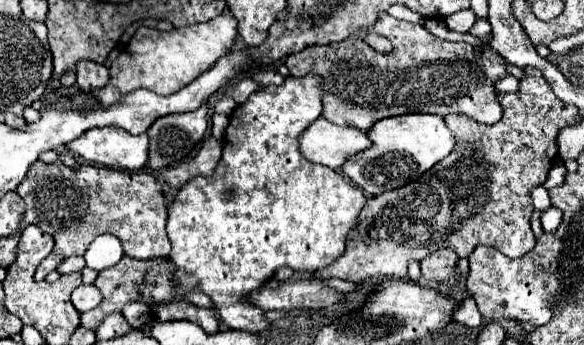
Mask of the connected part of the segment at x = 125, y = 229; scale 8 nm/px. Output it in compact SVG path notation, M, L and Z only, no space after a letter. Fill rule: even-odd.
M34 161L34 165L30 165L28 169L28 175L18 187L22 187L22 199L26 205L20 229L24 229L26 225L38 225L44 233L50 233L54 237L52 253L36 269L34 275L36 281L42 281L50 271L54 271L62 259L70 255L84 255L94 237L102 233L116 235L122 241L124 255L132 259L168 257L170 253L170 241L164 229L166 227L164 191L162 185L150 173L134 173L94 165L66 167L64 163ZM68 181L70 199L68 189L64 187L68 185ZM54 191L60 191L60 207L58 193L54 195Z

